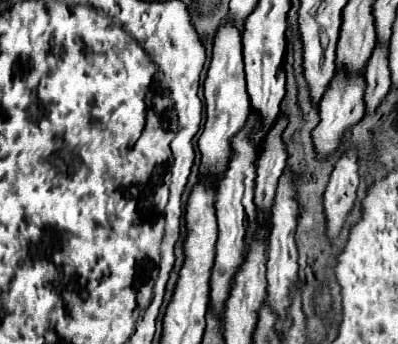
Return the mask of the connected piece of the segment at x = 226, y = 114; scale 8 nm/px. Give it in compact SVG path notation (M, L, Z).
M224 19L224 23L218 27L214 37L214 51L210 69L204 81L204 97L206 97L206 129L198 139L198 147L202 153L202 165L200 173L210 173L216 179L224 173L230 157L230 139L236 135L238 129L248 119L250 113L250 97L246 91L246 73L244 73L244 61L242 61L242 31L230 21Z

